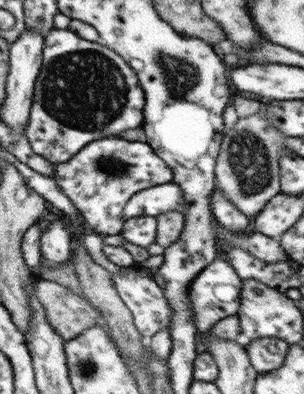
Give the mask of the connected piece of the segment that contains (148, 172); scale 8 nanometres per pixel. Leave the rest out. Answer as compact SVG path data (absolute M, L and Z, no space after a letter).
M103 138L88 143L81 148L68 162L61 162L54 166L52 174L62 192L70 198L78 213L92 232L102 236L118 235L122 231L124 218L122 210L133 194L145 188L172 182L173 170L162 160L154 149L146 142L124 140L123 138Z

